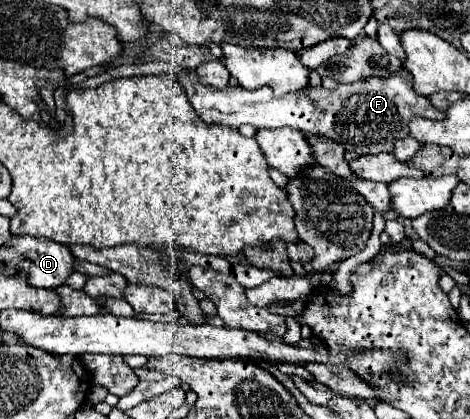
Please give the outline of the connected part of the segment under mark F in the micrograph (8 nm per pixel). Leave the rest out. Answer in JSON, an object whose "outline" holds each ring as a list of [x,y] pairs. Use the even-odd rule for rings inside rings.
{"outline":[[[399,70],[387,78],[367,78],[353,84],[337,84],[335,90],[323,86],[309,86],[285,96],[275,96],[269,86],[247,90],[229,86],[225,90],[199,84],[195,72],[179,74],[191,106],[207,122],[221,122],[233,128],[251,124],[255,128],[283,128],[289,126],[303,134],[323,134],[339,142],[347,152],[379,154],[391,152],[395,140],[407,136],[407,120],[413,114],[429,112],[429,102],[423,100],[411,84],[411,74]],[[421,98],[421,100],[419,100]],[[425,106],[425,108],[423,108]]]}

